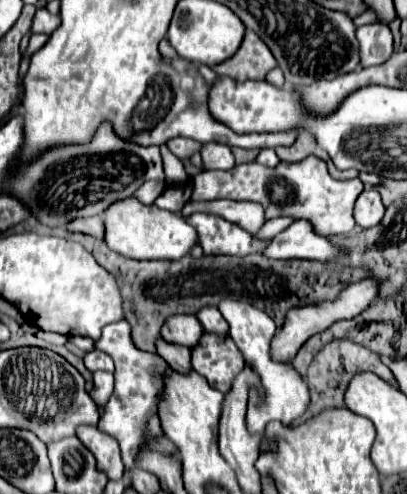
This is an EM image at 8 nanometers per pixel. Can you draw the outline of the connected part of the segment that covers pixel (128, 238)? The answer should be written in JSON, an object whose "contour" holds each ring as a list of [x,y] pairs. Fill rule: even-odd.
{"contour":[[[129,197],[115,201],[105,215],[105,243],[111,251],[131,259],[179,259],[197,243],[197,233],[179,213],[163,211],[157,205],[143,205],[139,199]]]}

